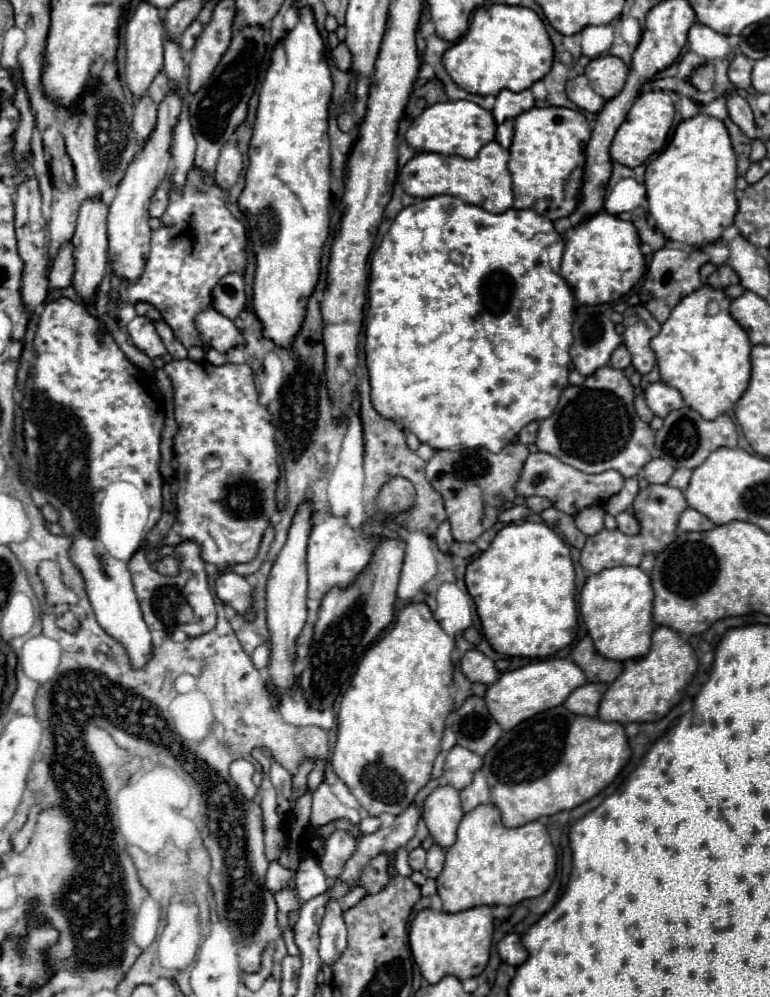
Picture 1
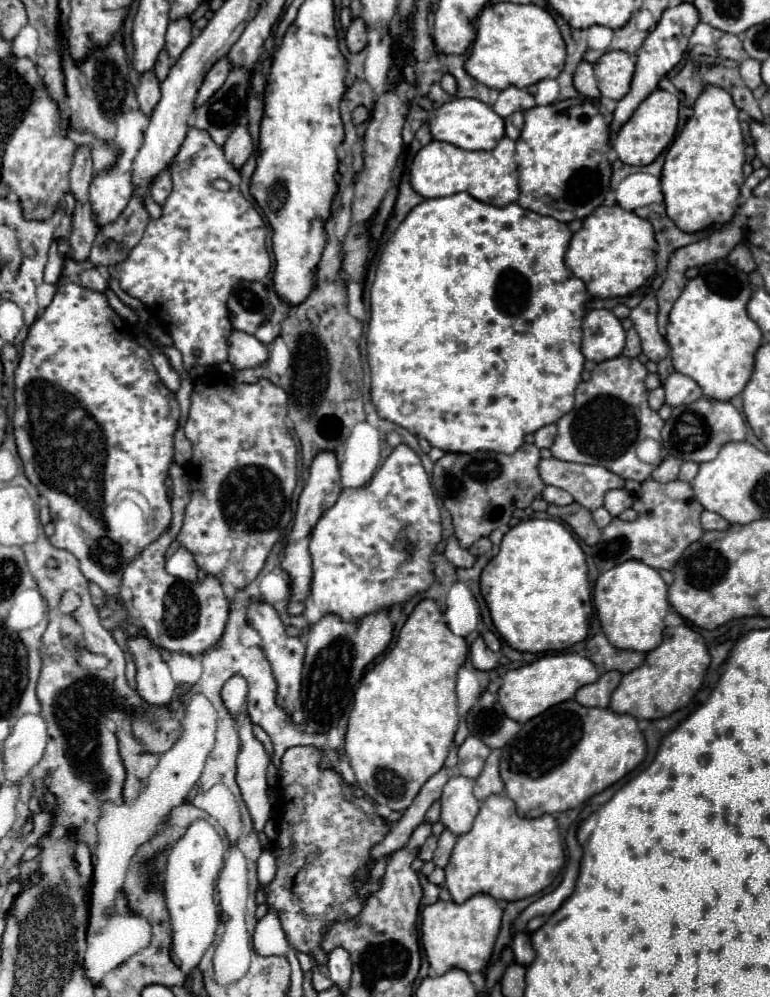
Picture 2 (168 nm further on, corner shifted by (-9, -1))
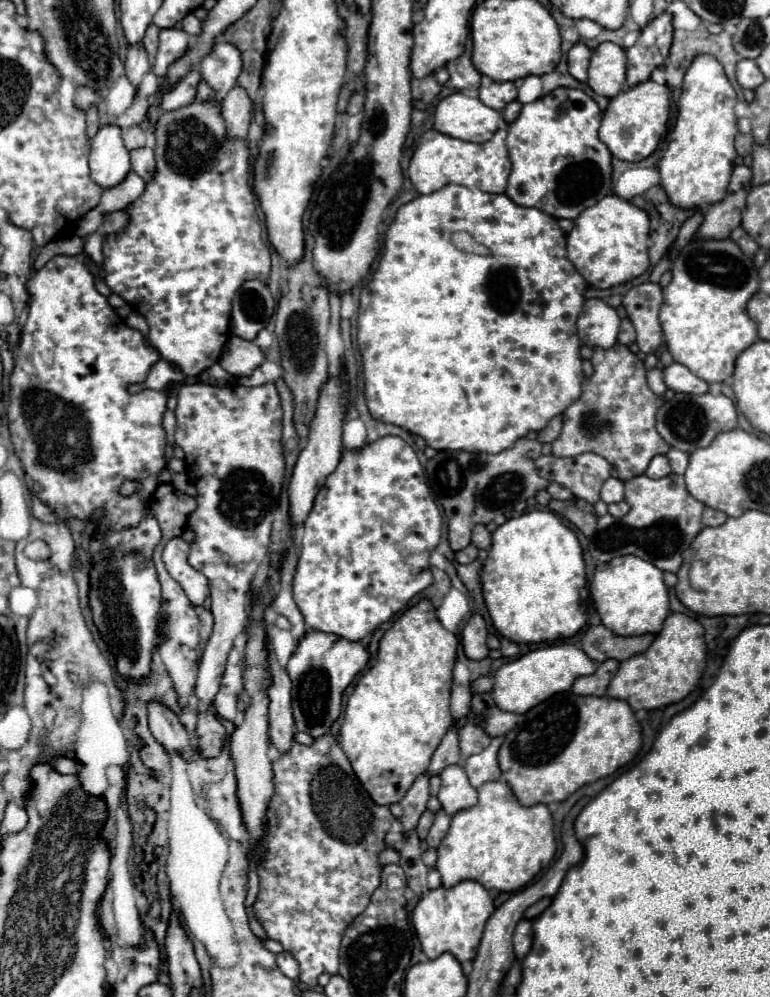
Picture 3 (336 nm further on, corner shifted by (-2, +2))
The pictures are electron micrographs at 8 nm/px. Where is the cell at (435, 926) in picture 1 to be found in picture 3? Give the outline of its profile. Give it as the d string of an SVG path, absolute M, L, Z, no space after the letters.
M462 881L450 889L438 887L428 891L412 911L412 923L428 959L436 959L442 953L452 953L460 963L464 963L476 957L484 925L492 913L494 901L490 893L476 881Z

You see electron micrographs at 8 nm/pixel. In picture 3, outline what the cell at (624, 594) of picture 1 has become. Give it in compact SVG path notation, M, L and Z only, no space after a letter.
M616 557L604 565L596 567L590 581L590 593L594 607L602 619L602 625L620 633L620 637L638 637L662 629L662 623L670 611L668 587L664 585L662 571L640 557Z

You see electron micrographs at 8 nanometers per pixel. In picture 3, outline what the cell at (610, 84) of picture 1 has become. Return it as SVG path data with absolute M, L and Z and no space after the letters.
M600 43L588 67L588 85L596 95L608 99L616 97L624 89L626 81L626 51L614 43Z

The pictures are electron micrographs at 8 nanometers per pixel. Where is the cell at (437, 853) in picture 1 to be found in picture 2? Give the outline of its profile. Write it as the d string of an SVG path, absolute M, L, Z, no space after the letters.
M445 828L443 834L439 836L439 844L437 844L437 850L435 850L435 856L433 856L435 866L439 866L439 868L445 868L447 866L449 856L451 856L453 846L455 846L455 840L457 840L457 836L451 830Z

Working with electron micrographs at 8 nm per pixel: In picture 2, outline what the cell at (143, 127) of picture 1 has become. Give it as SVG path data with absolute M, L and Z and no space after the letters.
M143 72L139 76L139 86L137 86L137 102L143 114L151 114L151 110L155 108L155 104L159 102L161 90L159 90L159 80L155 76L155 72Z

